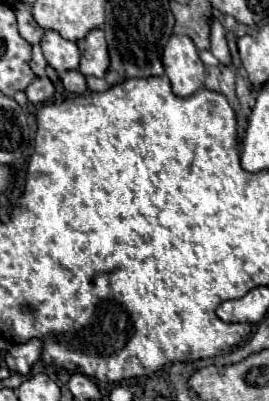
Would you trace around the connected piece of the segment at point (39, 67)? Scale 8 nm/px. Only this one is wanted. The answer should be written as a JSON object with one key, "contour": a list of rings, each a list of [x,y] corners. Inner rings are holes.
{"contour":[[[34,46],[34,50],[32,50],[32,60],[30,60],[30,68],[32,68],[32,72],[36,74],[36,76],[46,76],[44,74],[44,68],[46,68],[46,60],[44,60],[44,56],[42,56],[42,50],[40,50],[40,46]]]}

